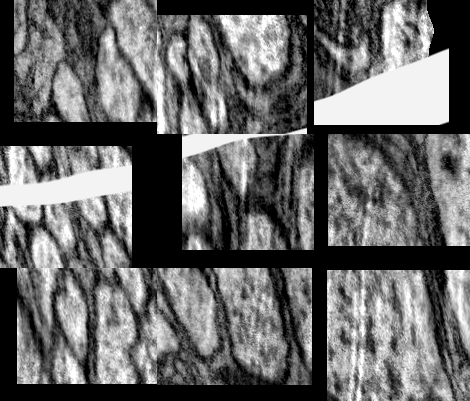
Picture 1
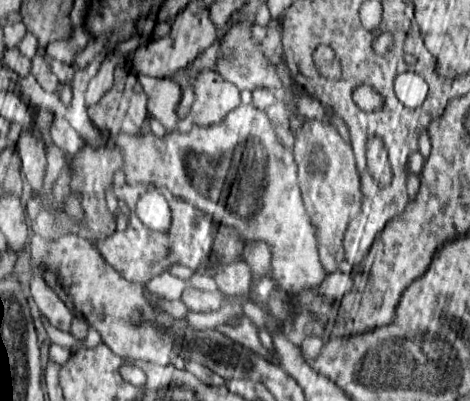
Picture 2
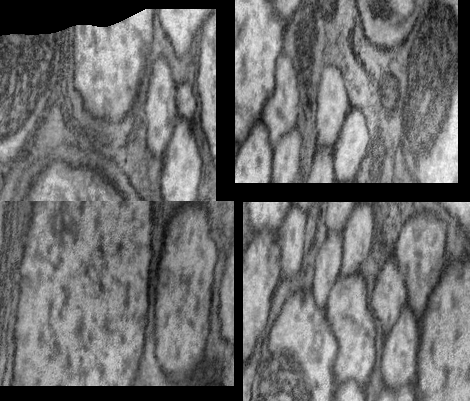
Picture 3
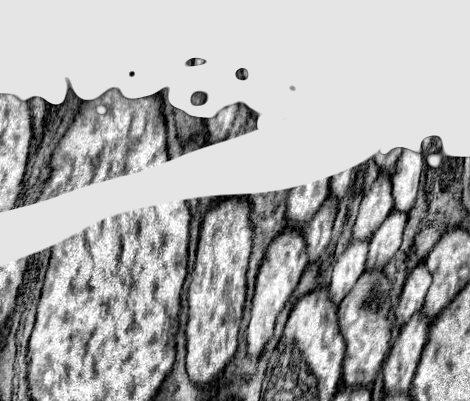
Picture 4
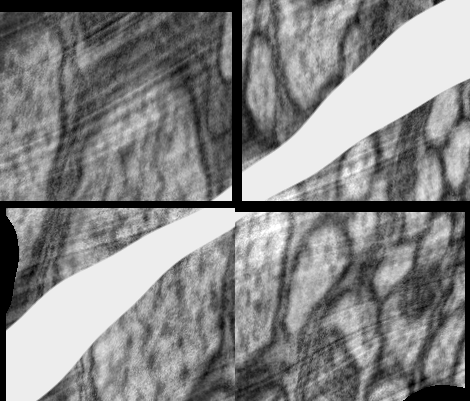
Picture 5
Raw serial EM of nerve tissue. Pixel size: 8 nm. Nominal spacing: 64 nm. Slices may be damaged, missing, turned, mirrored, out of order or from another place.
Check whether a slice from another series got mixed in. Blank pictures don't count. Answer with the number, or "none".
2

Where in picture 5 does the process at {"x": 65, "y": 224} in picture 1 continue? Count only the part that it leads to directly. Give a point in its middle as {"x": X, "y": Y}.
{"x": 430, "y": 182}

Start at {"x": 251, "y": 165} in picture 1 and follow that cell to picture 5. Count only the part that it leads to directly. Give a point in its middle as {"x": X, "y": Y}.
{"x": 260, "y": 96}

